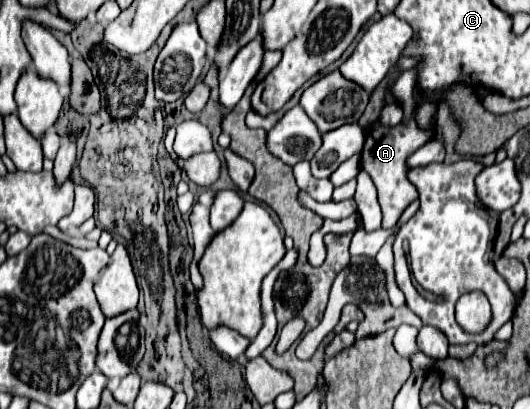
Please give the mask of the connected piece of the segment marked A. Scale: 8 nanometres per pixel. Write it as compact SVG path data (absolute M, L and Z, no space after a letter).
M414 112L408 116L406 122L400 122L396 126L384 126L384 124L376 124L372 128L368 128L366 134L366 142L364 142L364 150L362 150L362 158L360 158L360 166L370 174L374 186L378 188L378 202L382 208L382 224L384 228L390 228L398 222L400 214L404 212L404 208L414 202L418 198L418 190L416 186L408 180L408 170L410 166L406 164L408 156L414 154L420 146L428 144L434 138L434 124L436 118L432 118L432 126L430 128L420 128L416 124Z

